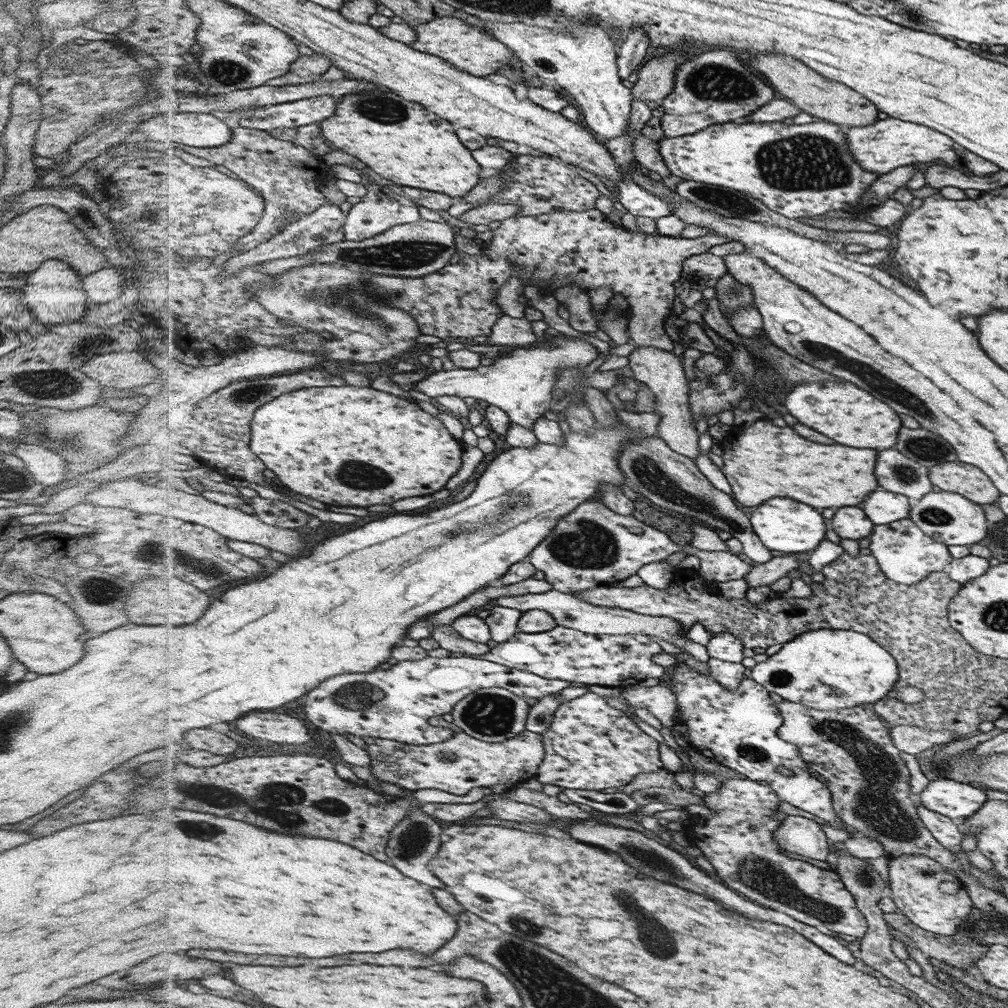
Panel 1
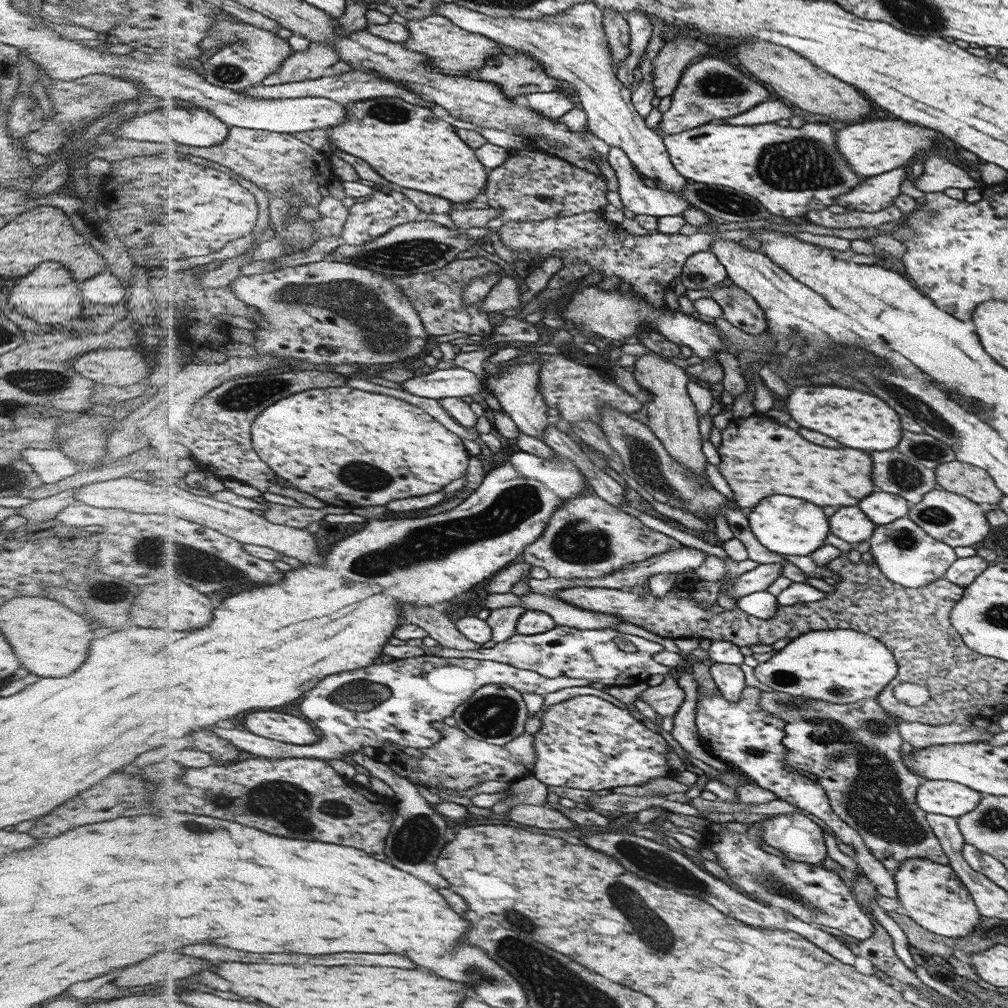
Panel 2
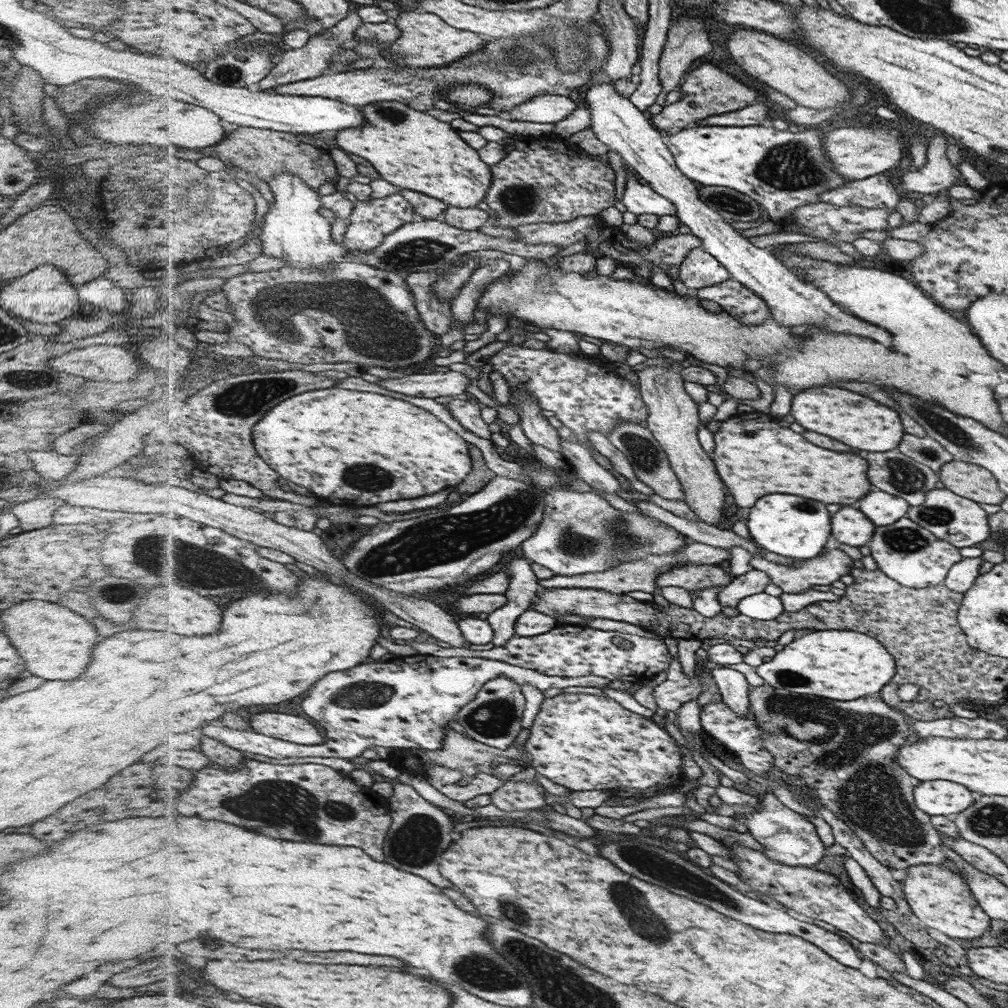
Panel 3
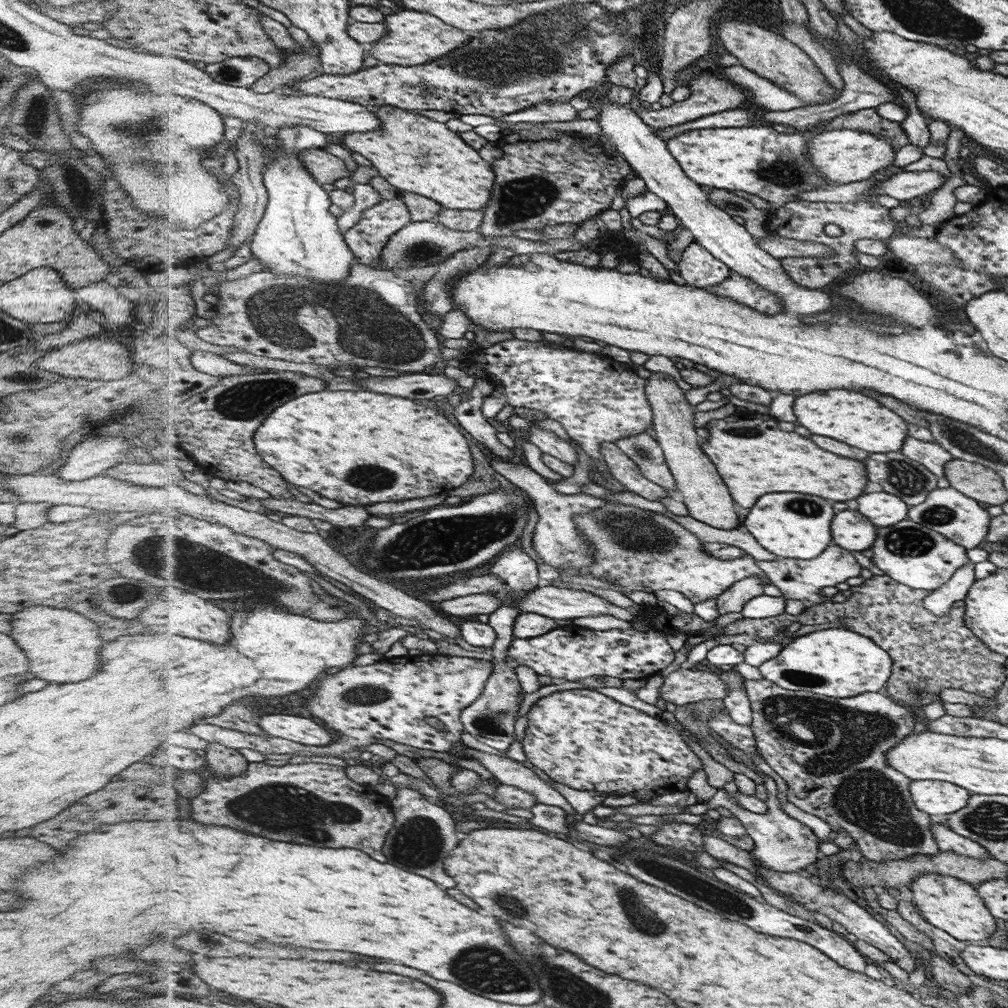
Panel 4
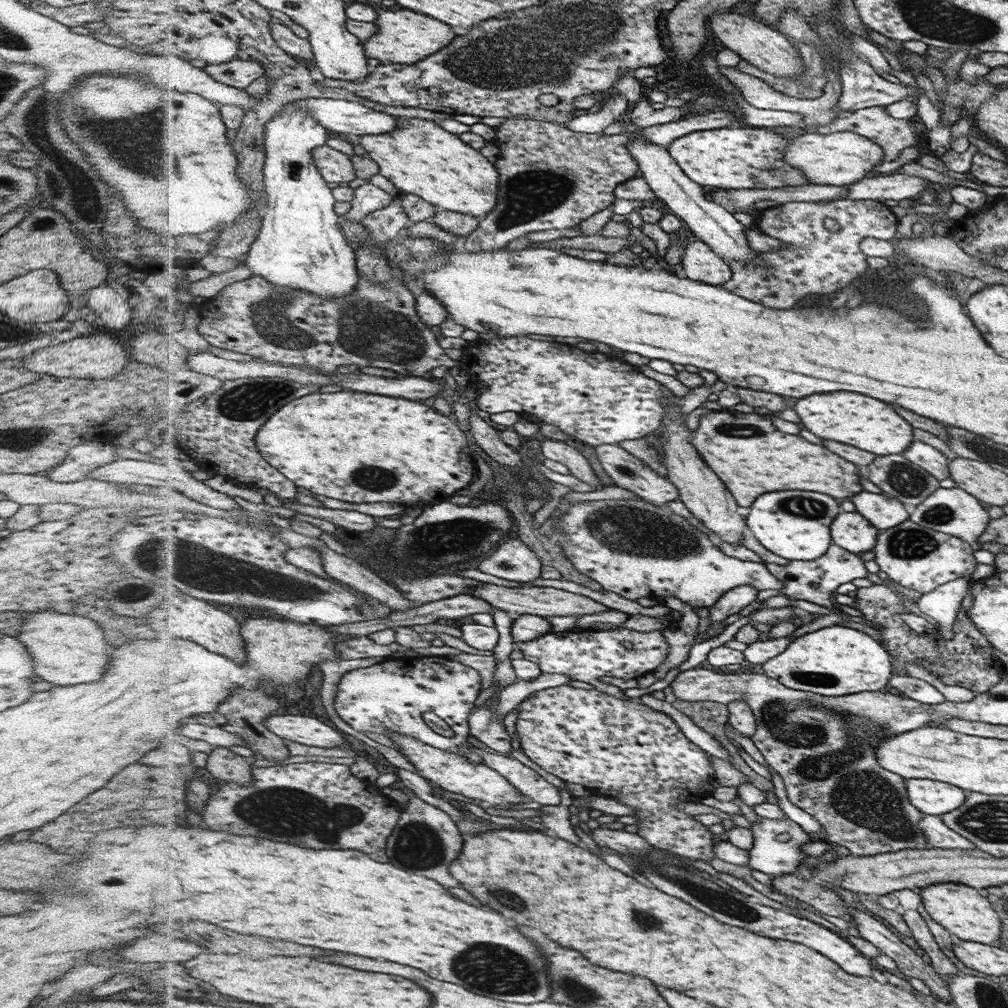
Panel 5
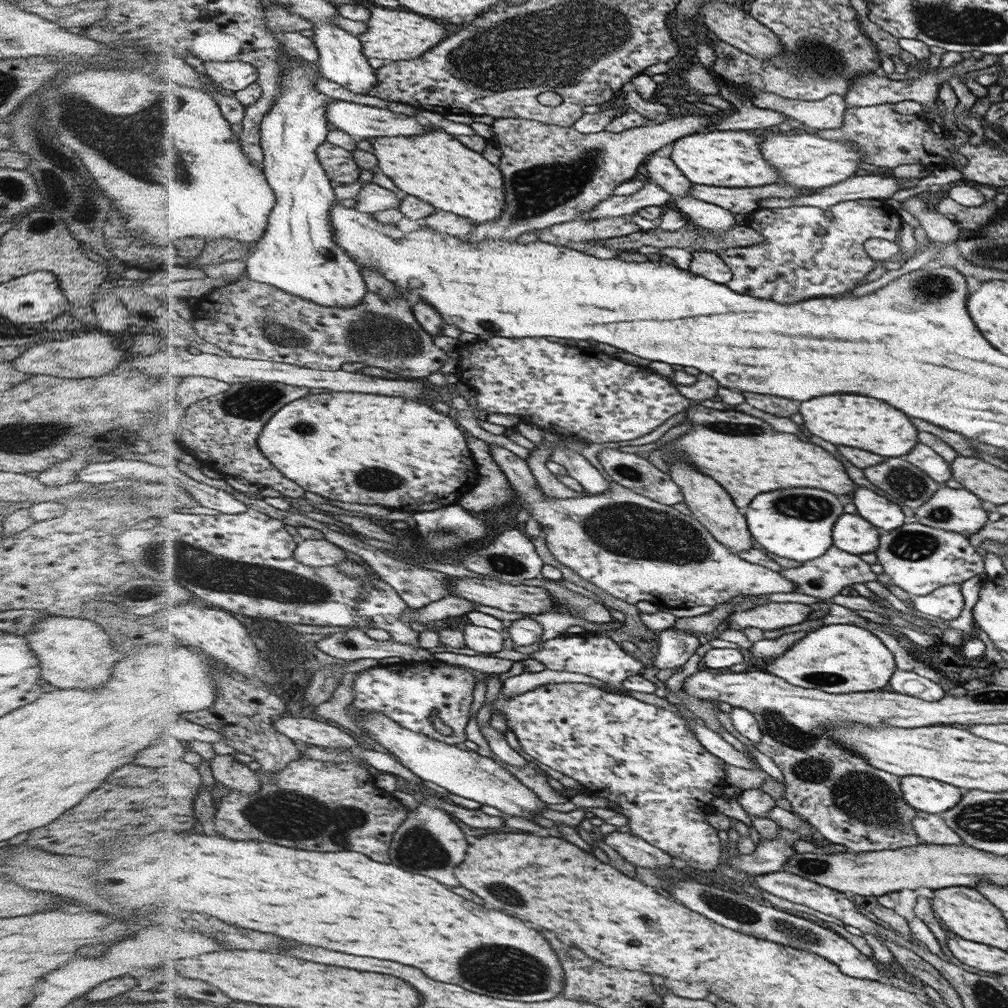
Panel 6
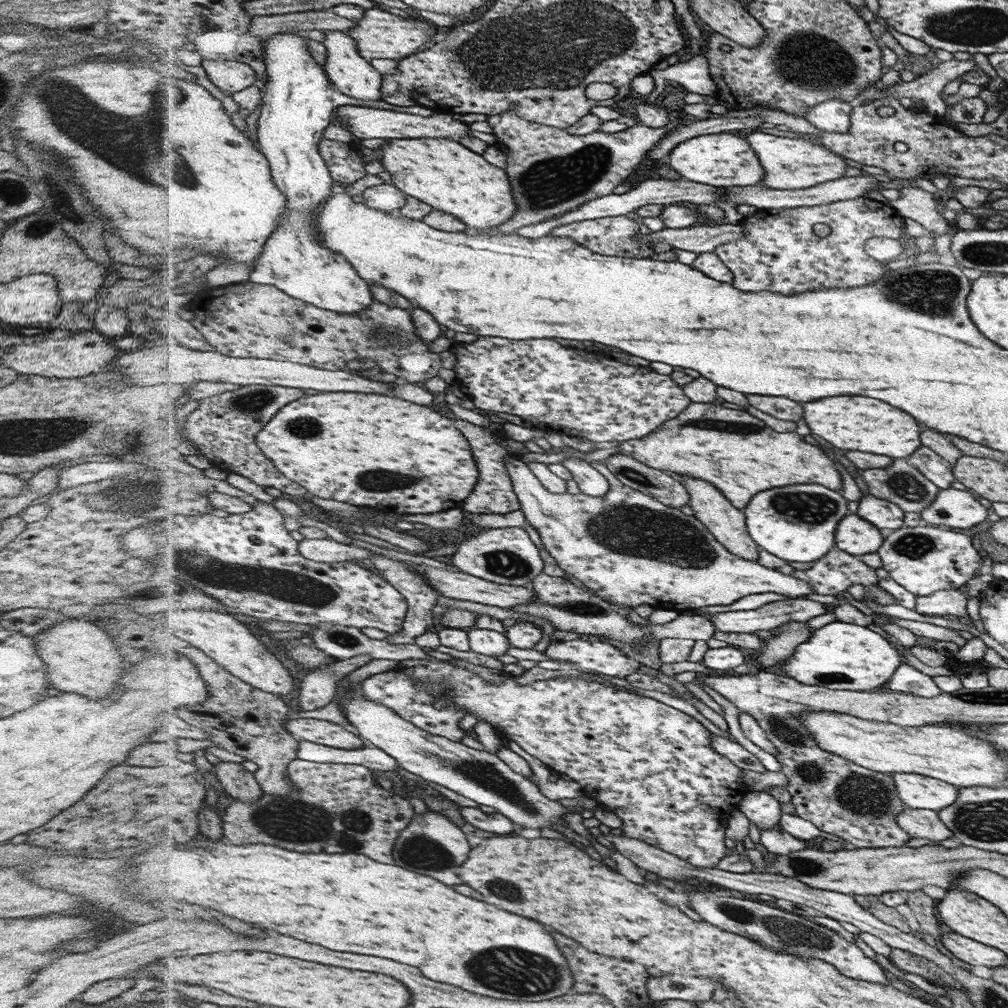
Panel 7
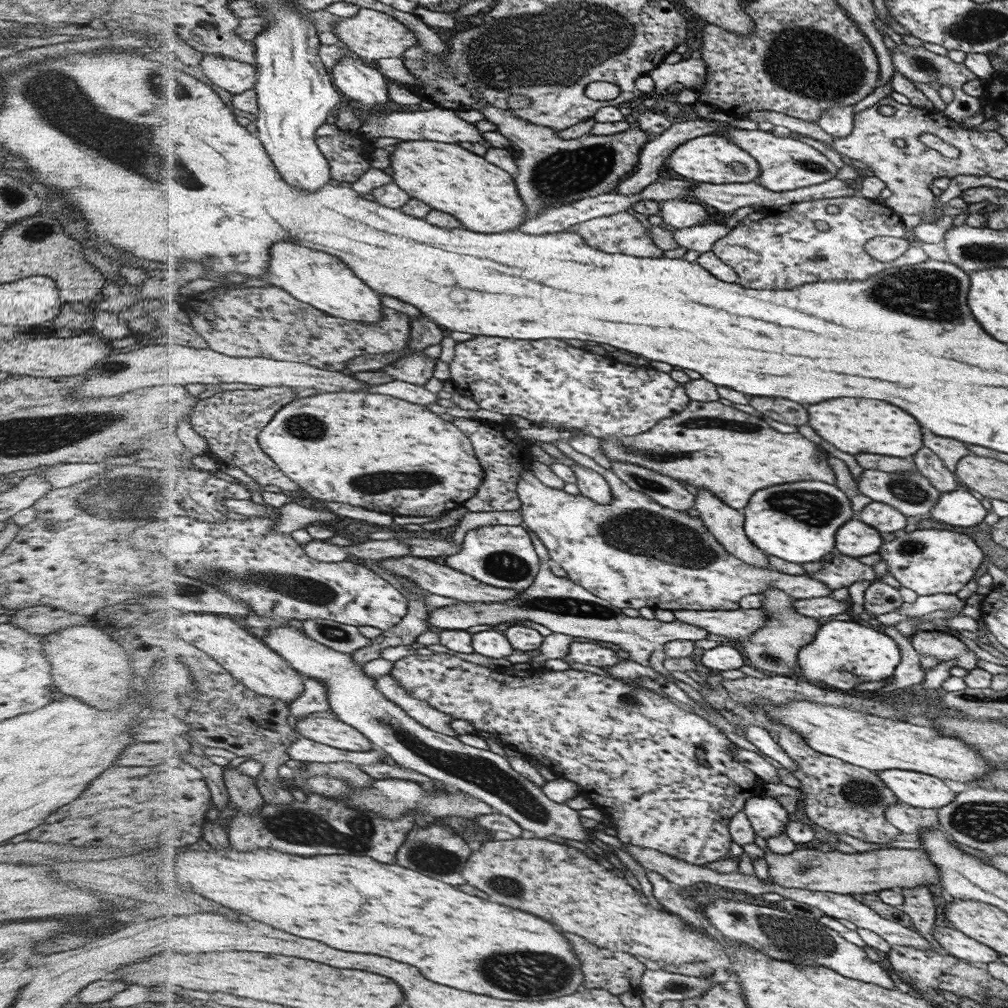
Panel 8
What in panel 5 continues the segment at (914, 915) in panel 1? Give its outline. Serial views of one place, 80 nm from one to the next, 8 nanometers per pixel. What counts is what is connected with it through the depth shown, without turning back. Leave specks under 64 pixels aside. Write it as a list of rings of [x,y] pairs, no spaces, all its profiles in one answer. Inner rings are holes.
[[[954,882],[934,884],[921,890],[922,892],[919,892],[921,902],[934,922],[940,923],[947,931],[956,934],[960,940],[999,946],[1002,930],[999,913],[980,890]]]

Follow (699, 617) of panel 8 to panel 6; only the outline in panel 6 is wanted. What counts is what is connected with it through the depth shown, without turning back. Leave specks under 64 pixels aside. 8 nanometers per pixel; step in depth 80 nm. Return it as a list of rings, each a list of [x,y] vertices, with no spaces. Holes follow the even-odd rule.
[[[764,603],[747,611],[737,610],[724,623],[728,629],[760,628],[776,630],[786,626],[801,624],[814,612],[812,606],[802,603]]]

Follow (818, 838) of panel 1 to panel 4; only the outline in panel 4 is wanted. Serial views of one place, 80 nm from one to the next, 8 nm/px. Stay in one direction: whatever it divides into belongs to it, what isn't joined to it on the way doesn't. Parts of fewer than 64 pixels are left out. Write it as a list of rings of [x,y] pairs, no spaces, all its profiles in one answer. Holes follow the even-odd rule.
[[[764,774],[764,776],[763,784],[766,787],[768,795],[768,799],[765,801],[767,811],[764,814],[758,814],[737,805],[729,798],[724,788],[719,789],[707,803],[697,802],[694,805],[690,805],[684,810],[684,813],[701,815],[710,809],[716,809],[718,807],[728,808],[731,814],[743,824],[746,828],[746,833],[754,841],[754,850],[751,852],[751,856],[756,865],[762,865],[780,872],[794,872],[805,869],[808,865],[817,863],[821,858],[821,853],[818,850],[818,838],[806,824],[798,822],[798,820],[794,820],[794,818],[790,818],[790,816],[784,812],[777,798],[778,790],[776,782],[771,776],[766,774]]]

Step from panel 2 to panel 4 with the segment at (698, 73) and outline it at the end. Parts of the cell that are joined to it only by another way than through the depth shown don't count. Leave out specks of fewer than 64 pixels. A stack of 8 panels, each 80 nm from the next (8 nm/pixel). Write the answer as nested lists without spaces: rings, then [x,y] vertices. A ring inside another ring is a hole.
[[[710,71],[697,74],[689,84],[690,96],[684,101],[675,102],[671,106],[661,107],[660,110],[653,110],[649,106],[643,104],[636,105],[636,112],[640,114],[641,118],[648,126],[654,129],[662,129],[667,126],[678,126],[702,116],[708,116],[709,114],[716,114],[724,112],[726,110],[732,110],[732,108],[738,108],[744,100],[746,100],[746,94],[738,88],[738,85],[728,80],[722,80],[718,76],[714,76]]]

